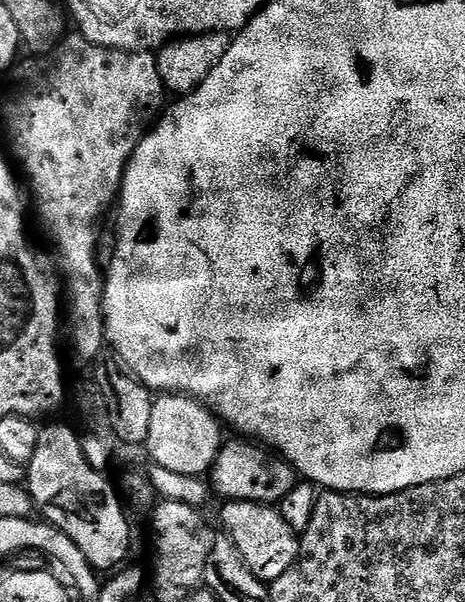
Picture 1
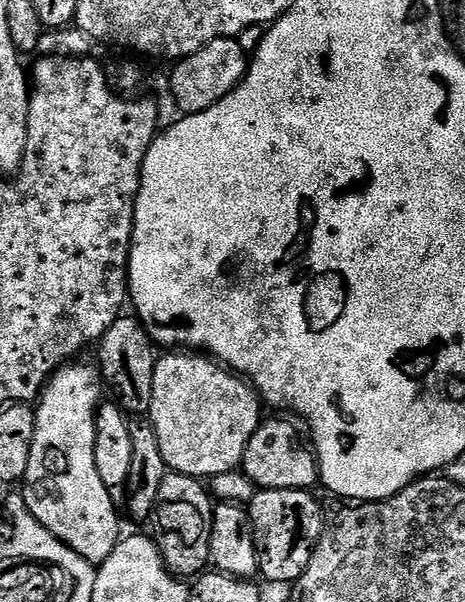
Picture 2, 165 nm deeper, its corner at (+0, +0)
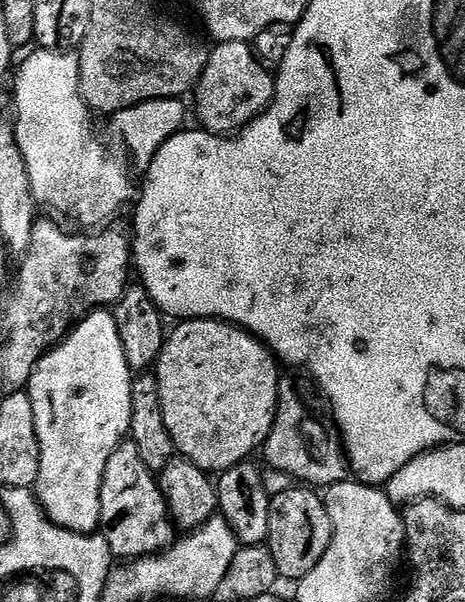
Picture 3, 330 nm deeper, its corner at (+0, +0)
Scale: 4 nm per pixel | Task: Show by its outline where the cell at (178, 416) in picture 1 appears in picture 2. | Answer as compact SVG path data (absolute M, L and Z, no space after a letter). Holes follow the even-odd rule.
M172 350L164 355L156 361L154 394L146 416L152 421L165 465L197 478L237 471L254 430L262 423L262 401L255 388L219 360L199 351Z

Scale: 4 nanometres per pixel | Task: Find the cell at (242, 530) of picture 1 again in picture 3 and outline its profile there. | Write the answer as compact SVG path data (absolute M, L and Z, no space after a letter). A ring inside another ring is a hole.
M294 486L286 490L286 494L271 497L270 530L266 543L285 581L299 582L303 576L310 574L310 570L322 562L322 554L326 554L331 541L330 514L319 491L308 486Z

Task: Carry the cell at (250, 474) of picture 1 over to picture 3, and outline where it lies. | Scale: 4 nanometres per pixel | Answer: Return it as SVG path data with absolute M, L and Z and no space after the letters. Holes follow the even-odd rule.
M288 378L281 379L274 426L262 449L262 455L268 459L267 467L283 470L284 473L290 474L293 482L311 486L316 490L327 490L332 484L341 484L349 479L350 465L341 441L333 436L328 433L328 428L322 421L315 420L308 413L299 390L288 381Z

